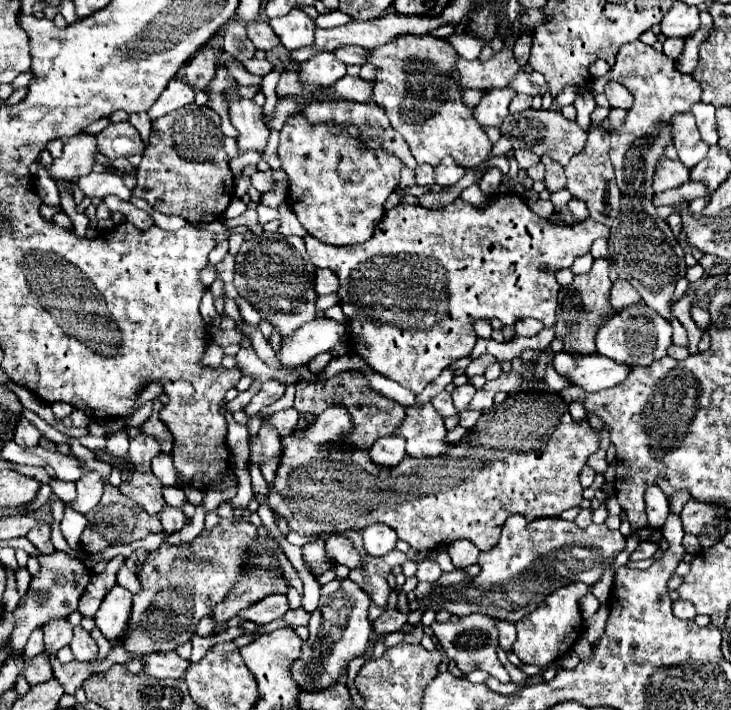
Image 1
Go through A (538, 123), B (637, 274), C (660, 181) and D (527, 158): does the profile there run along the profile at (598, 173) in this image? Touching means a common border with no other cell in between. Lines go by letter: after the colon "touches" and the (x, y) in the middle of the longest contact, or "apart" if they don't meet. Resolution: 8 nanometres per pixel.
A: touches (581, 150)
B: touches (614, 174)
C: apart
D: apart

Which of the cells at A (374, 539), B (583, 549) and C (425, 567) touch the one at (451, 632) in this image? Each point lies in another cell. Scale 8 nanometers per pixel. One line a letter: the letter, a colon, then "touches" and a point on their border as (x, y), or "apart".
A: apart
B: touches (479, 614)
C: apart

